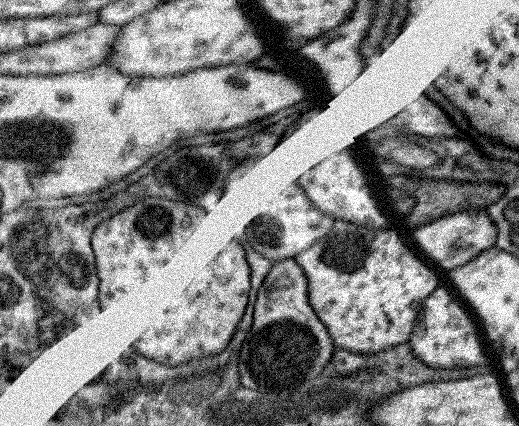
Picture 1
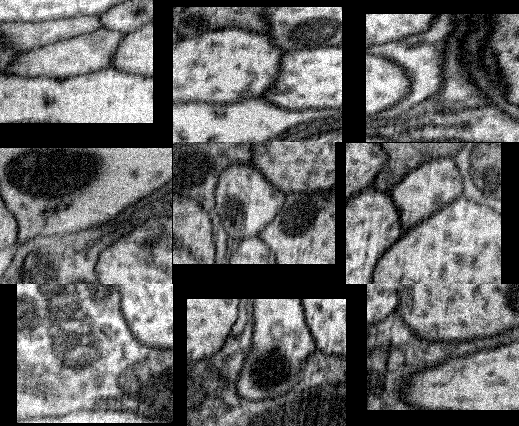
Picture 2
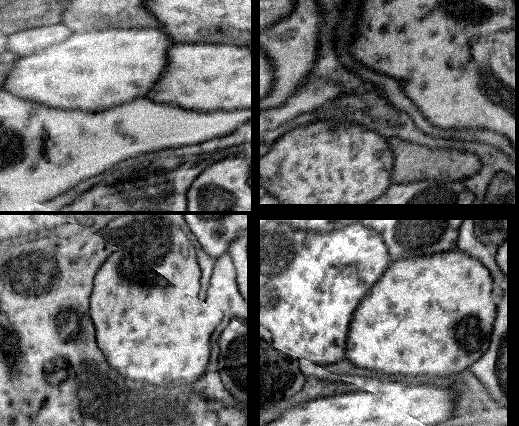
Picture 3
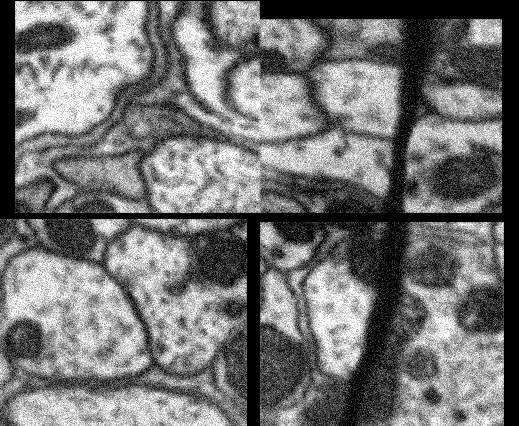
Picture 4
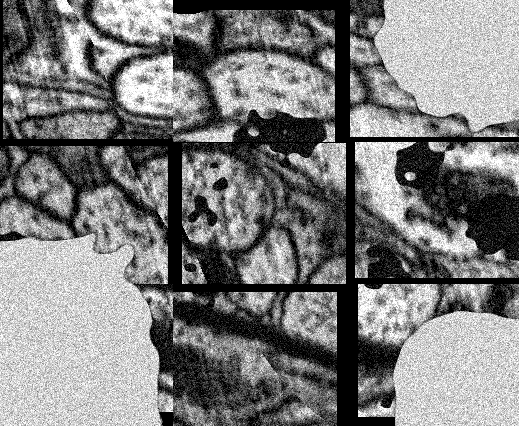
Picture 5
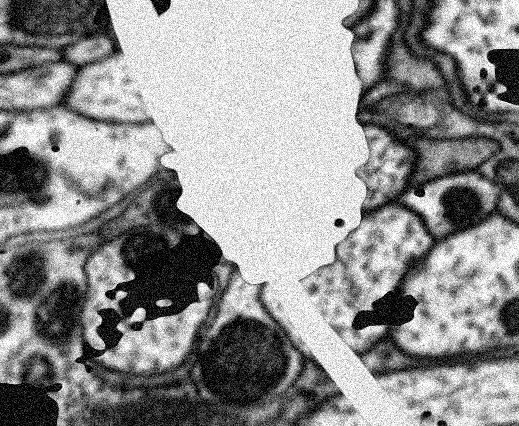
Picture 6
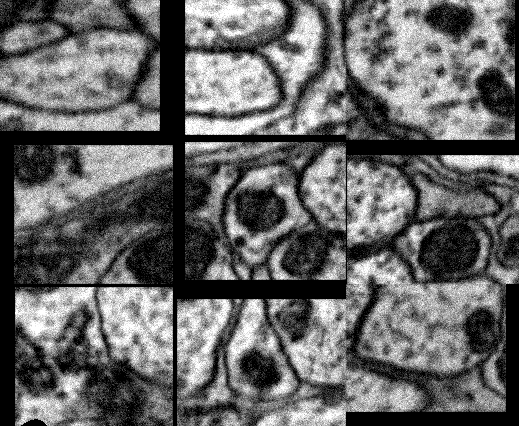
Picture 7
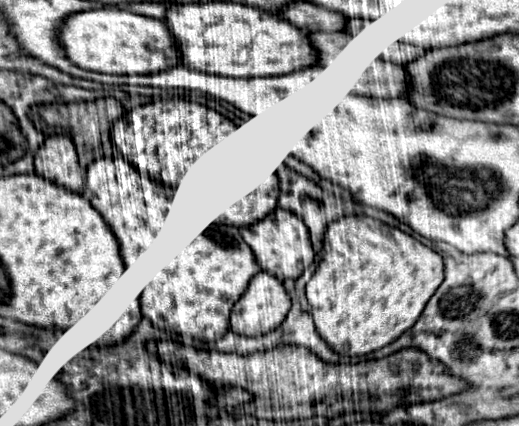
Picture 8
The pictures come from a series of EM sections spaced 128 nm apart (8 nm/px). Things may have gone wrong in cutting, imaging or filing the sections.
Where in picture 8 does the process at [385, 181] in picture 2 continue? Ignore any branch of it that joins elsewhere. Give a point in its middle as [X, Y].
[90, 126]

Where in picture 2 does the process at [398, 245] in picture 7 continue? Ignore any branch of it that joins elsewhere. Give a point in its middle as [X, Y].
[431, 187]

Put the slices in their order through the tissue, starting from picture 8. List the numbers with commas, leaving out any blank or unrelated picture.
8, 5, 2, 1, 6, 4, 3, 7

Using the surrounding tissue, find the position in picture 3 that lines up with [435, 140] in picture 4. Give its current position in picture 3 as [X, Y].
[29, 114]

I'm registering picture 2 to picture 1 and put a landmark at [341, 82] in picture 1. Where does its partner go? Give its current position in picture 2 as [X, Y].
[402, 89]

